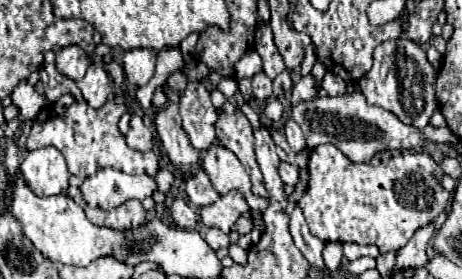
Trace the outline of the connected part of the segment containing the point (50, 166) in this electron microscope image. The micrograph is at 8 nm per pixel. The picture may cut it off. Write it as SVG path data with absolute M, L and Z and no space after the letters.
M56 147L28 151L20 165L20 173L28 187L40 197L60 195L68 189L68 167Z

